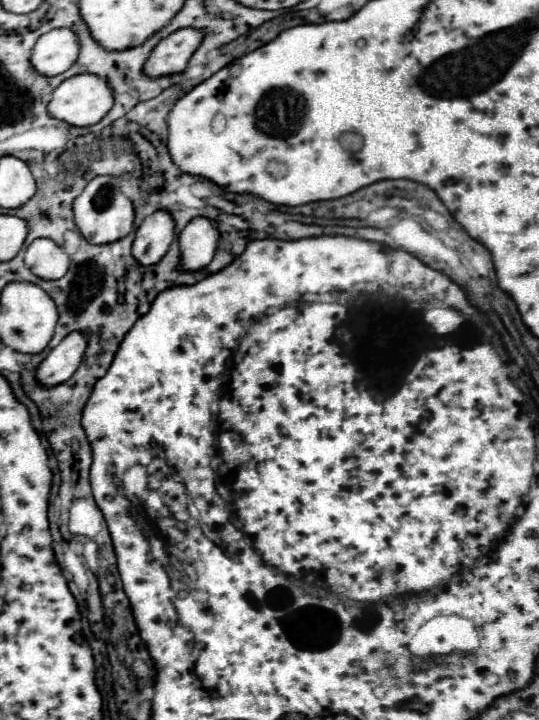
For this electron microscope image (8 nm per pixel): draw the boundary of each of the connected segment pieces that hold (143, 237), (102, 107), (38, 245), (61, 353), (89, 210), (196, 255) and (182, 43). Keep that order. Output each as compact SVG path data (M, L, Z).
M156 210L154 214L146 216L136 230L132 256L144 266L160 262L174 238L174 226L174 218L168 210Z
M78 74L78 76L64 80L56 88L56 92L52 94L52 100L48 104L48 112L54 118L64 120L72 126L92 126L92 124L100 122L110 112L112 106L114 106L114 90L106 78L96 76L96 74Z
M38 238L26 248L26 266L42 280L58 280L68 272L70 258L54 240Z
M70 332L38 366L36 378L44 386L56 386L68 380L80 366L88 348L88 336L84 332Z
M96 176L88 182L84 192L74 200L74 222L92 244L108 244L124 238L134 228L134 206L132 200L120 190L116 176Z
M198 216L186 224L178 240L182 252L180 268L192 272L210 264L220 242L220 232L214 220Z
M182 28L160 40L160 44L152 50L144 72L148 76L166 76L178 74L186 68L190 56L200 48L206 32L200 28Z

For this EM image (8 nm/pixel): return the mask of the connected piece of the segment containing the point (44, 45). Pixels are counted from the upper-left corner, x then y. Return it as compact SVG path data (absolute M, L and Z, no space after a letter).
M56 28L38 38L30 60L40 74L56 76L76 62L78 52L78 34L72 28Z

